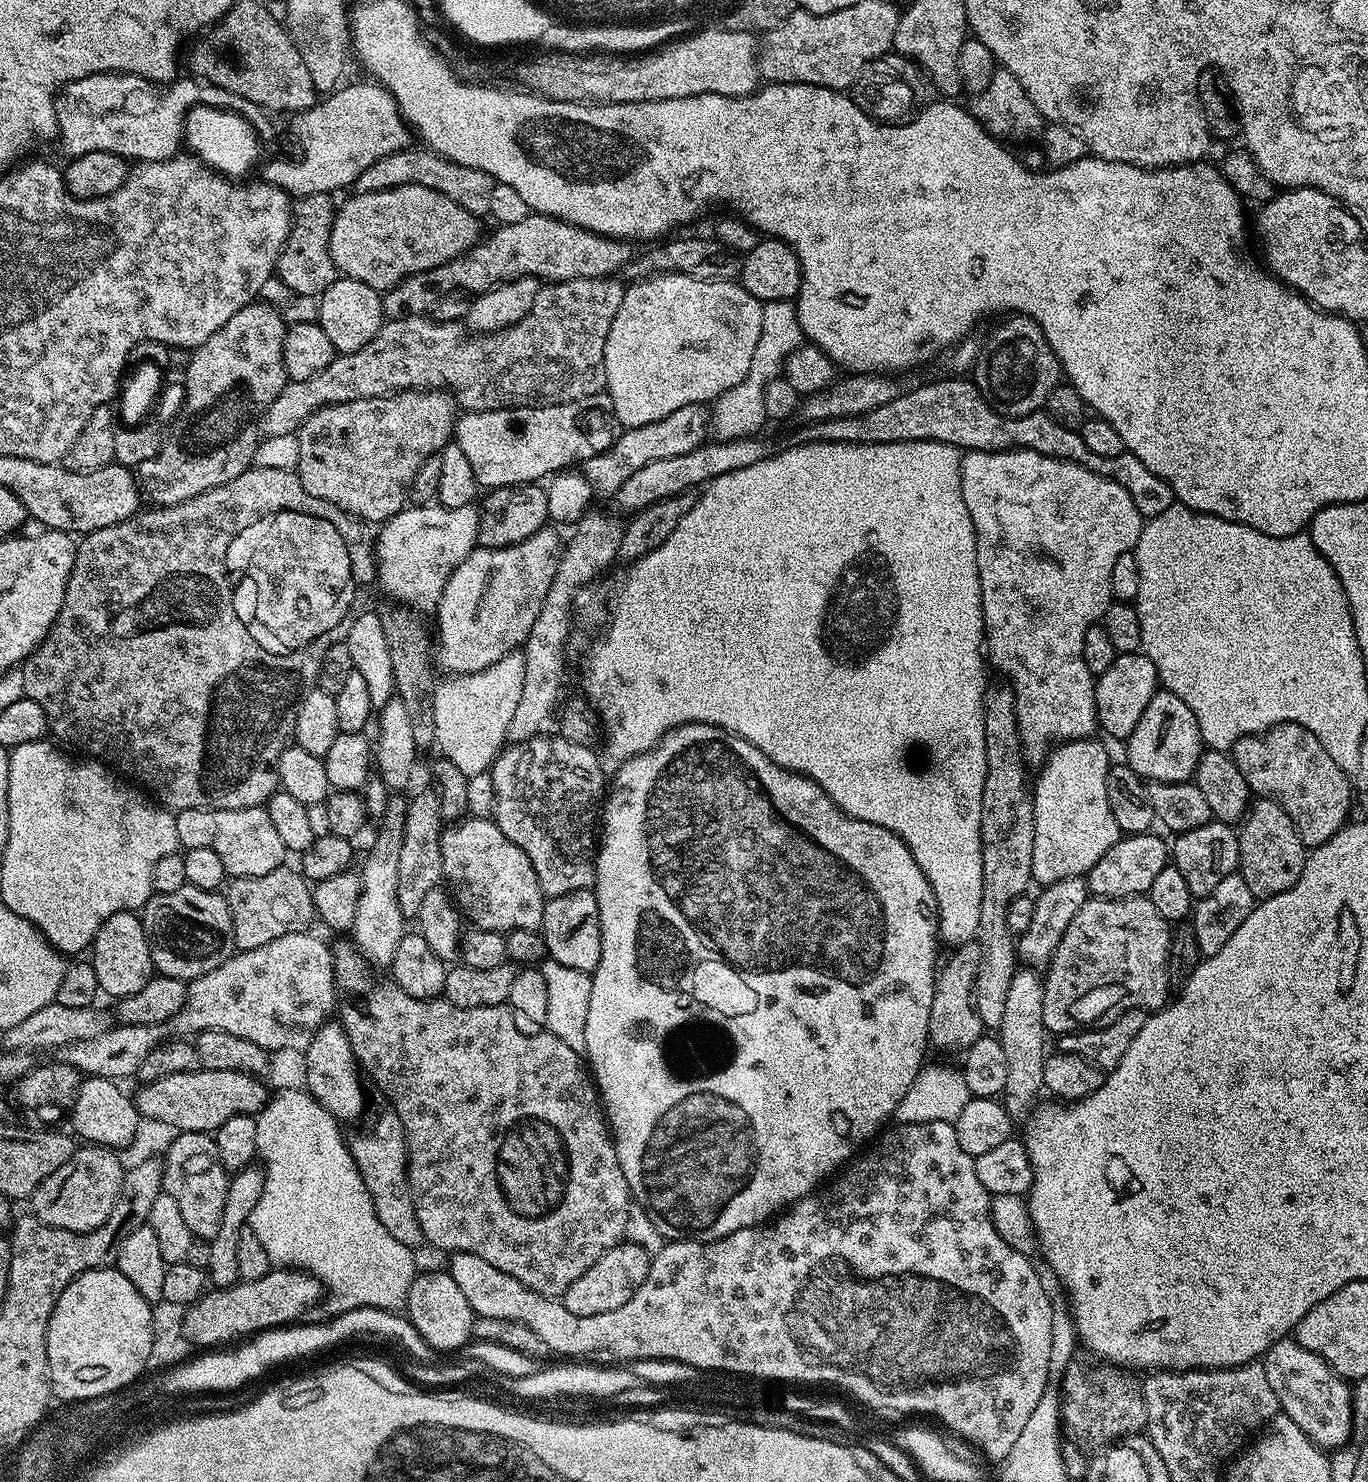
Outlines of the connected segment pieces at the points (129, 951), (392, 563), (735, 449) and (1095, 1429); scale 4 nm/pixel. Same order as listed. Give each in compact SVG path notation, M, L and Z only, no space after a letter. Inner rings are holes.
M119 912L106 918L92 941L90 963L94 966L94 974L98 974L98 986L105 997L138 994L154 975L143 919L136 912Z
M433 502L427 506L405 506L397 516L383 521L380 537L374 540L374 576L380 579L380 588L388 595L387 599L399 602L413 610L435 609L448 576L473 552L477 545L478 526L480 525L480 509L475 503L457 508L441 508ZM420 592L428 596L428 600L420 600Z
M755 435L738 437L736 440L716 438L698 445L694 450L690 450L690 454L678 454L678 458L662 458L658 462L650 462L647 466L642 466L642 470L630 474L626 482L622 482L622 486L616 491L614 503L621 508L619 509L621 513L635 514L646 510L646 506L654 502L662 502L666 498L693 491L697 487L695 484L704 486L709 480L722 474L754 466L754 462L764 460L774 451L773 445L770 446L760 439Z
M1100 1364L1084 1373L1077 1366L1069 1365L1060 1380L1061 1431L1069 1443L1092 1454L1122 1434L1141 1433L1147 1427L1143 1387L1133 1373L1116 1364Z

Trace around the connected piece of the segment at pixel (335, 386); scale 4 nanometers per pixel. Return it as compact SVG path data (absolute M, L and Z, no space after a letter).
M601 278L599 280L571 280L561 284L545 283L540 289L538 298L534 298L534 306L531 312L517 324L511 324L509 328L504 328L500 332L485 332L483 334L473 334L463 323L451 320L437 324L435 320L424 314L409 314L403 320L388 320L378 330L378 334L362 350L354 350L337 355L336 359L326 366L317 376L311 376L308 380L293 380L284 385L284 389L270 402L270 406L259 417L258 428L264 436L277 436L278 434L299 433L301 426L318 410L322 410L331 404L341 404L342 402L354 402L362 398L378 398L379 396L390 396L394 392L406 392L409 390L450 390L457 405L464 412L481 412L482 410L498 410L499 408L538 408L542 404L565 404L571 400L581 400L587 396L593 396L605 391L604 383L606 374L604 373L604 347L606 346L606 334L610 330L610 322L614 314L618 314L618 306L622 306L625 285L616 278Z

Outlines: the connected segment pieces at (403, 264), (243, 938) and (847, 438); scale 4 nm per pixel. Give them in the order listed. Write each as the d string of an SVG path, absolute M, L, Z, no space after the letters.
M403 184L377 192L356 192L344 205L335 209L330 230L330 258L341 277L375 288L383 294L407 276L413 276L434 266L442 266L454 257L468 252L482 239L481 221L472 212L467 212L438 190L430 190L417 184Z
M281 866L270 870L270 874L238 876L229 879L226 895L230 906L230 918L234 926L234 942L241 952L266 946L282 934L307 932L313 926L312 918L317 915L313 901L313 889L309 881L295 867Z
M956 379L960 380L936 380L933 384L920 384L909 392L908 389L901 391L899 396L886 402L886 406L878 406L866 414L805 423L798 436L799 443L821 440L885 444L895 440L937 440L969 452L1006 452L1014 448L1029 448L1038 454L1081 464L1094 474L1118 482L1118 486L1134 498L1134 506L1138 506L1141 516L1145 518L1162 514L1162 510L1170 510L1174 502L1172 488L1134 453L1125 450L1114 458L1102 458L1102 454L1094 454L1094 450L1086 447L1077 429L1062 426L1047 411L1031 412L1025 416L1002 416L988 405L986 398L982 398L975 379Z

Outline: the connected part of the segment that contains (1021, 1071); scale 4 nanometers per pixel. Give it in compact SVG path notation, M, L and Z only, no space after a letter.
M1027 966L1017 967L1015 974L1010 979L1010 988L1006 993L1006 1008L998 1029L998 1039L1002 1051L1006 1053L1006 1086L1002 1093L1002 1101L1004 1100L1005 1110L1014 1119L1022 1119L1021 1121L1029 1115L1030 1109L1037 1103L1036 1095L1044 1088L1044 1061L1046 1059L1044 1036L1046 1037L1046 1029L1042 1018L1043 997L1044 985L1041 973L1037 969Z

